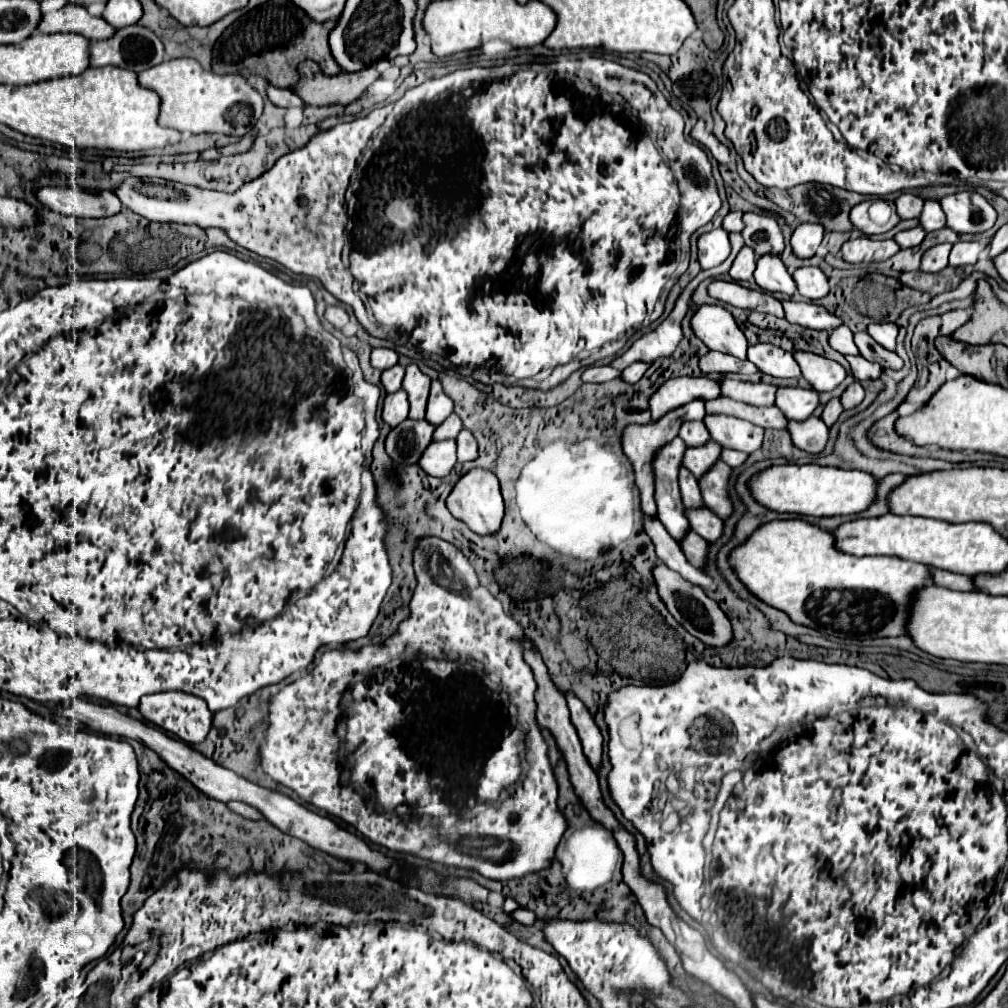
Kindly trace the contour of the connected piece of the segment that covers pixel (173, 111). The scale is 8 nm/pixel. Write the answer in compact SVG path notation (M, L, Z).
M175 58L161 62L139 74L139 82L145 88L155 90L161 96L159 124L175 128L179 132L221 132L229 136L247 134L263 114L263 96L241 74L215 74L203 70L193 58Z

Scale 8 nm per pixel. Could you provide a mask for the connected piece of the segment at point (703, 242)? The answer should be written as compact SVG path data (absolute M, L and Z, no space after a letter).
M717 228L713 232L703 234L697 240L697 246L699 246L699 264L705 270L723 264L731 254L729 234L723 228Z

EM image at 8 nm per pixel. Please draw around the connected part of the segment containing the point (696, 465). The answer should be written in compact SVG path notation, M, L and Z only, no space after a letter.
M711 440L709 444L699 448L687 448L683 466L691 470L699 480L699 476L703 476L703 472L707 472L719 460L719 456L721 456L721 446L715 440Z

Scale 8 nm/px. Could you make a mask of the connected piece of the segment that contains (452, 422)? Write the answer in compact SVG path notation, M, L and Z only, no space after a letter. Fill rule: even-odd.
M451 414L443 424L439 424L439 426L435 428L433 440L447 440L447 438L455 440L455 436L457 436L457 432L461 432L461 428L463 428L461 418L459 418L457 414Z

